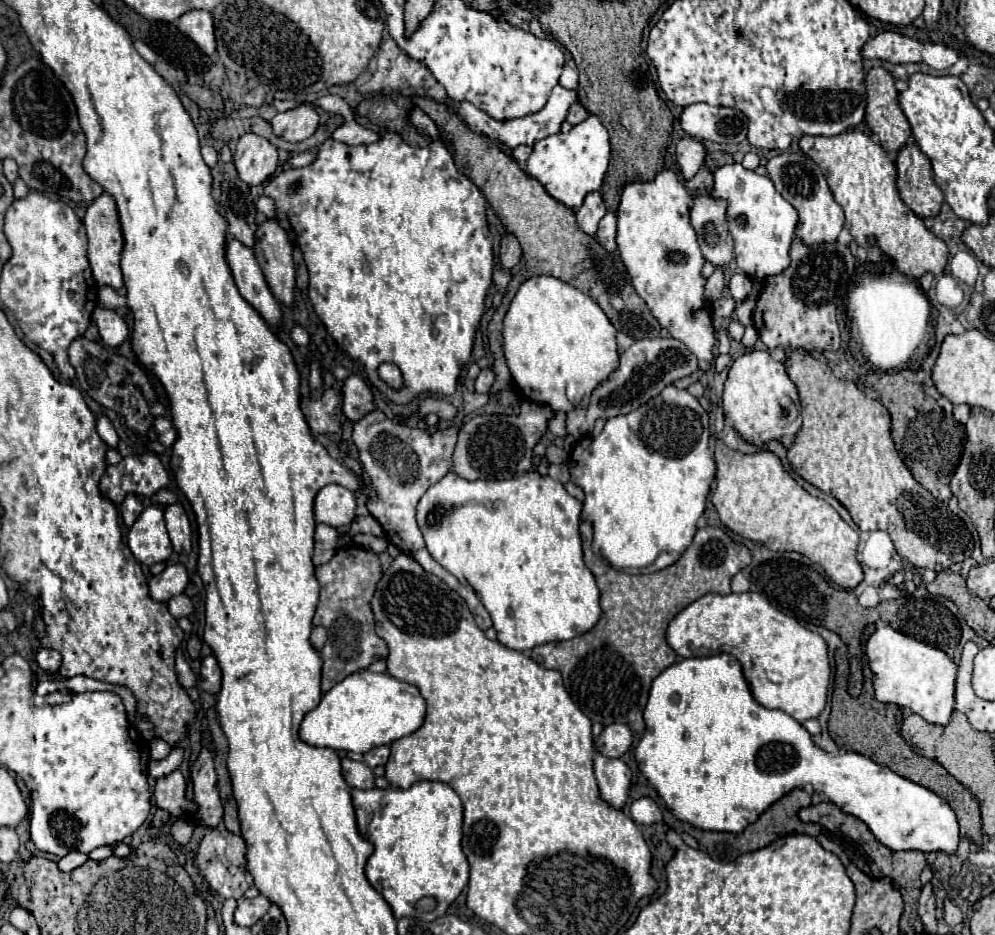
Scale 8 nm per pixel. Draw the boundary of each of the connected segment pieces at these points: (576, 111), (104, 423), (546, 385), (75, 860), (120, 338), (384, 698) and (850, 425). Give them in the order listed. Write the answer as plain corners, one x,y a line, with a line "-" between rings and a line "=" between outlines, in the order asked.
574,102
570,108
568,108
568,116
566,116
566,120
574,126
574,124
580,124
582,120
586,120
588,118
588,112
586,112
586,108
580,104
580,102
=
98,416
96,418
96,430
98,430
98,434
100,434
100,438
108,444
108,446
112,446
112,448
116,448
118,446
118,434
116,434
116,430
114,430
114,426
112,426
112,422
108,420
108,416
=
532,276
520,284
510,308
504,316
502,328
504,358
510,368
516,386
532,400
548,404
552,410
570,412
578,406
586,408
594,386
606,380
606,376
618,364
616,328
610,324
602,308
578,288
554,278
554,276
=
70,852
70,854
66,854
64,858
60,858
58,868
60,868
62,872
72,872
74,868
82,866
86,860
88,860
88,856
86,856
86,854
80,854
80,852
=
98,306
94,310
94,320
96,320
96,326
100,330
100,338
106,346
116,348
126,340
128,326
114,310
106,310
106,308
=
362,670
330,688
320,704
304,716
298,734
310,746
366,754
376,746
392,744
394,740
416,732
424,722
424,714
426,702
416,686
398,682
390,674
=
796,350
788,356
786,372
798,388
802,406
800,412
804,420
794,438
794,444
786,454
792,470
812,486
832,494
850,512
860,530
888,532
898,554
912,562
916,568
934,568
936,572
940,572
950,568
954,562
962,562
966,556
970,558
974,542
968,526
958,516
954,516
946,504
932,498
928,490
922,488
920,494
920,484
914,480
892,442
888,410
878,400
870,400
854,382
836,378
824,362
804,354
802,350

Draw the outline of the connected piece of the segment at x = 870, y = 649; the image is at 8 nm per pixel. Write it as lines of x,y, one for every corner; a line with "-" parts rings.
876,622
876,632
866,642
866,656
880,702
908,708
930,724
946,724
950,720
958,666
942,650
908,638
884,622

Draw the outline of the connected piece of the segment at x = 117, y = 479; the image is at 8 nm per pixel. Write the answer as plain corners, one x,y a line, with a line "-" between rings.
146,452
142,456
128,456
116,466
108,466
100,490
114,504
120,504
126,494
150,498
168,484
168,472
156,454

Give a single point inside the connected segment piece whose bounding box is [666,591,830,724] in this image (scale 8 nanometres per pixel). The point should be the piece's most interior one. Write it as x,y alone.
787,667

